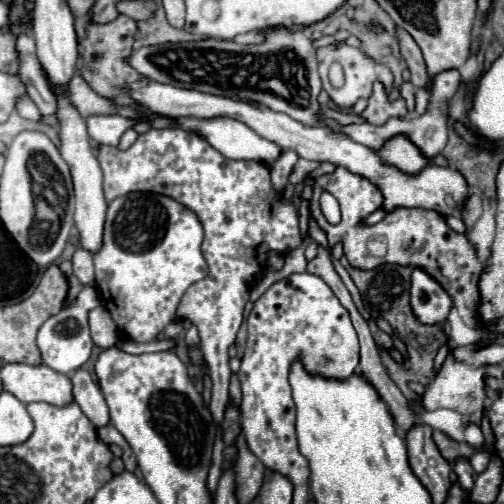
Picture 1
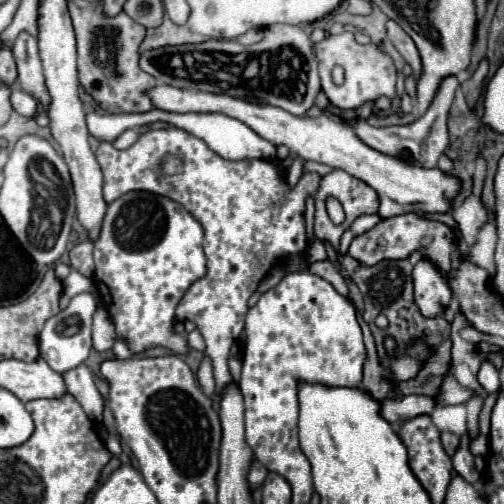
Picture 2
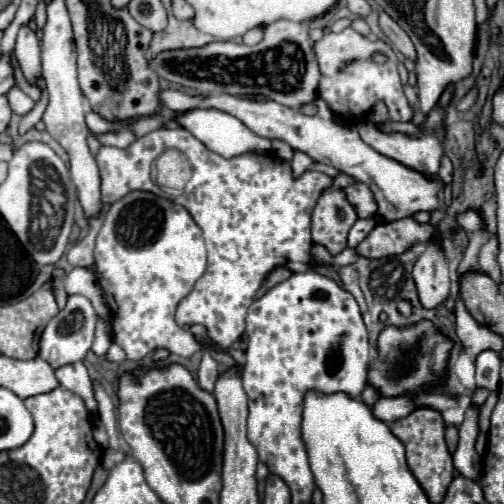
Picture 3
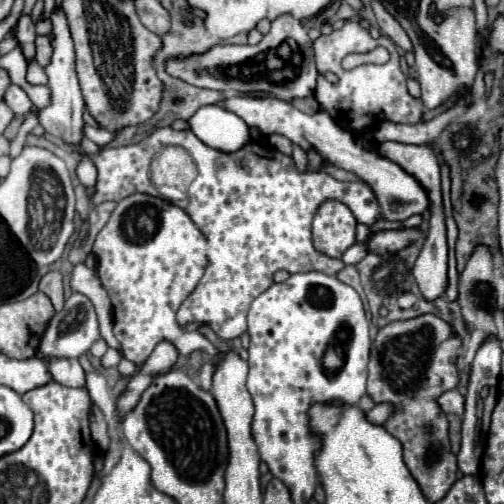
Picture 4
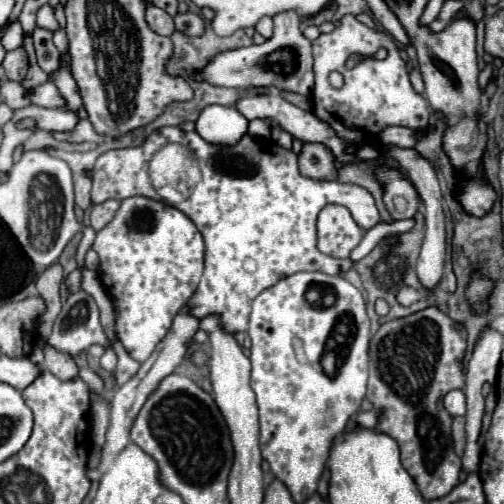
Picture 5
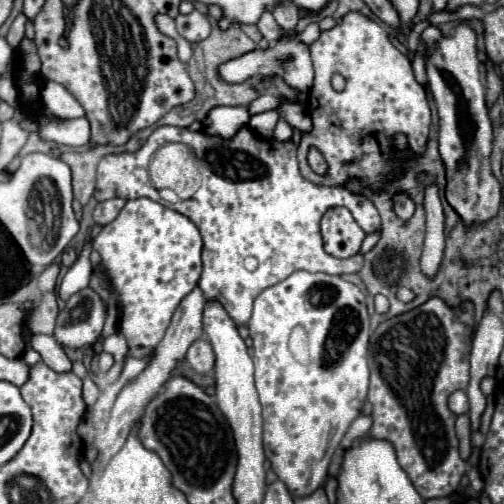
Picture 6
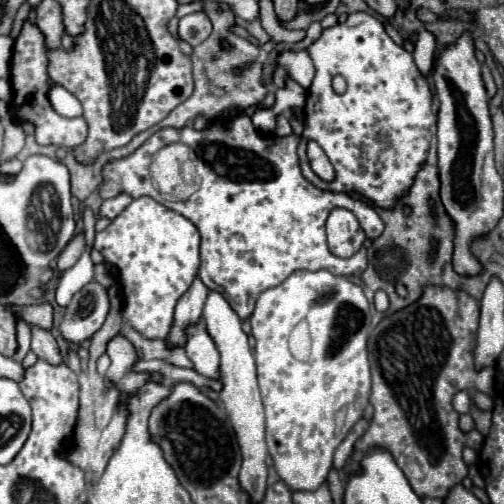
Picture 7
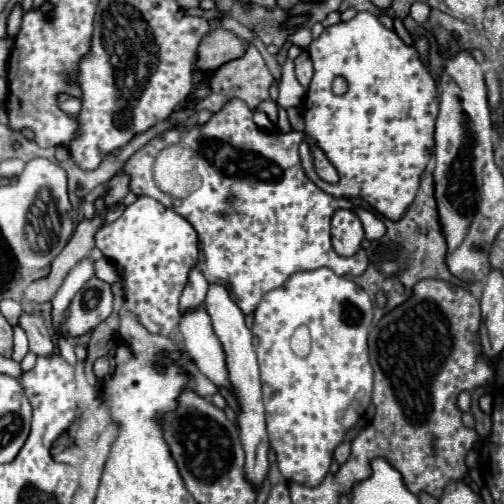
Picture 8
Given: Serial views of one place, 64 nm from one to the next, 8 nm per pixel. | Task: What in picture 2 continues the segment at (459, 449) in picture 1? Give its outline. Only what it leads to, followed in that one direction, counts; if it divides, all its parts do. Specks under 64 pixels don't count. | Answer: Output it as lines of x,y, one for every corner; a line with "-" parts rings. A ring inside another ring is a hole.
442,432
442,446
444,446
444,450
446,450
448,456
452,456
452,454
456,452
458,444
460,444
460,440
458,440
456,434
452,434
452,432

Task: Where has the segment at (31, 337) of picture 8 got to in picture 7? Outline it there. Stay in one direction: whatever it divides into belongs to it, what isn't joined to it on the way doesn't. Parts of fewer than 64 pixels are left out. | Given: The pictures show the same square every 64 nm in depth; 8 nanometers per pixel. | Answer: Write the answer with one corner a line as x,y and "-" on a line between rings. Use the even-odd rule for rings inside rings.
30,324
30,330
32,330
32,352
50,364
60,364
62,356
60,356
54,336
40,326

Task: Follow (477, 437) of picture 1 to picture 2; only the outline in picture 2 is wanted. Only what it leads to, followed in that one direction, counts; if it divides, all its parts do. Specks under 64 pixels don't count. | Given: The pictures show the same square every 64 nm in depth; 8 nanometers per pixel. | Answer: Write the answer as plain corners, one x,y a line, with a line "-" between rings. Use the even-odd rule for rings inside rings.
476,394
476,396
472,396
466,402
466,410
468,410
468,436
470,438
476,438
476,434
478,434
478,414
480,414
482,402
484,402
482,394

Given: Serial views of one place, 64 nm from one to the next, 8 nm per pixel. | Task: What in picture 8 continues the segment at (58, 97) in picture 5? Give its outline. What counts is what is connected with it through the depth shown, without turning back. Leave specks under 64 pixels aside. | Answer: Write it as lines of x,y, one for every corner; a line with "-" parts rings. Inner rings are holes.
62,94
62,96
60,96
60,108
62,108
68,116
76,116
78,110
80,110
80,100

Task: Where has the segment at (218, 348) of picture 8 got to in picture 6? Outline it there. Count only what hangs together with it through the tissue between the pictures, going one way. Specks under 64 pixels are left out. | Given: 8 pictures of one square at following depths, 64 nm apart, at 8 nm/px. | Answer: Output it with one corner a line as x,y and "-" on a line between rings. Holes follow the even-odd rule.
198,338
192,342
192,346
186,352
186,362
190,368
194,368
200,374
210,374
216,362
216,356
212,352
212,344
204,338

